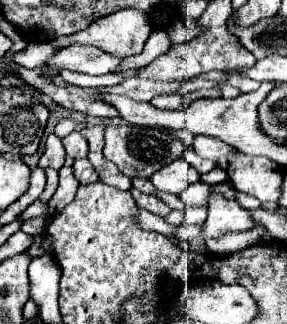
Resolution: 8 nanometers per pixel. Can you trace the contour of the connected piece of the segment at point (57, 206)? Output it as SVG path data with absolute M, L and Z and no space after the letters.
M62 167L60 169L60 185L56 189L56 193L52 195L48 205L50 205L50 213L58 213L60 209L64 209L64 205L68 205L68 201L72 201L72 197L76 195L78 189L78 181L72 175L70 167Z

